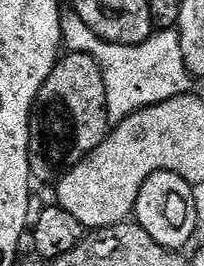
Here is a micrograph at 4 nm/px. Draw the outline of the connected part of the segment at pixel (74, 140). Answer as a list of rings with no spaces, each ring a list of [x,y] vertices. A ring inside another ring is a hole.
[[[69,51],[62,54],[57,64],[51,69],[47,81],[33,102],[33,112],[29,115],[29,174],[41,183],[56,184],[67,172],[79,165],[100,143],[105,140],[111,130],[109,114],[107,113],[107,89],[101,67],[83,53]]]

